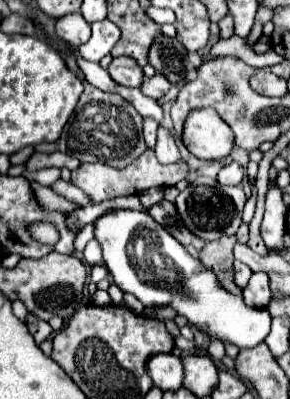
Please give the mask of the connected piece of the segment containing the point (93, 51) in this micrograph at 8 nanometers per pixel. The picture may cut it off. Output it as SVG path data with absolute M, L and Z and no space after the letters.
M109 19L93 23L91 27L93 27L93 35L85 45L79 47L79 55L87 61L99 63L107 53L111 53L111 49L115 47L115 43L121 37L121 31Z

